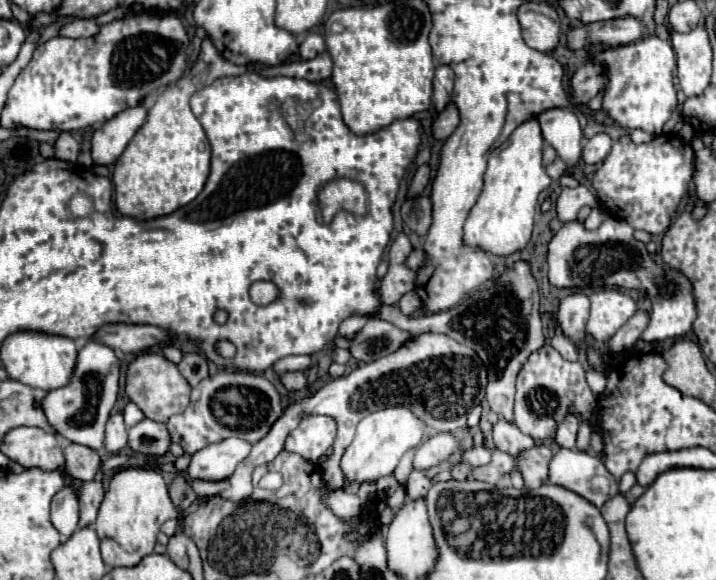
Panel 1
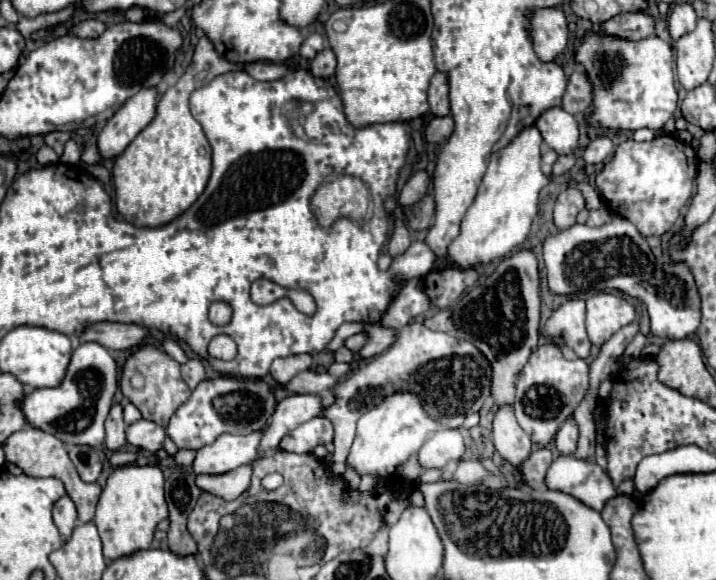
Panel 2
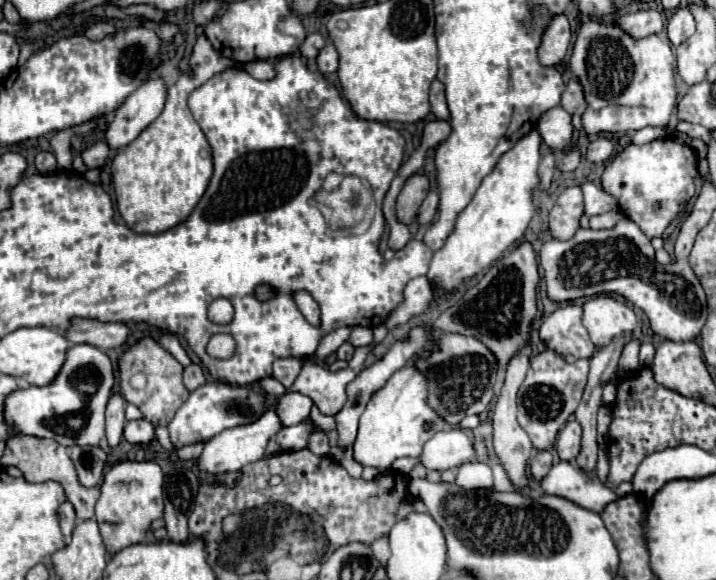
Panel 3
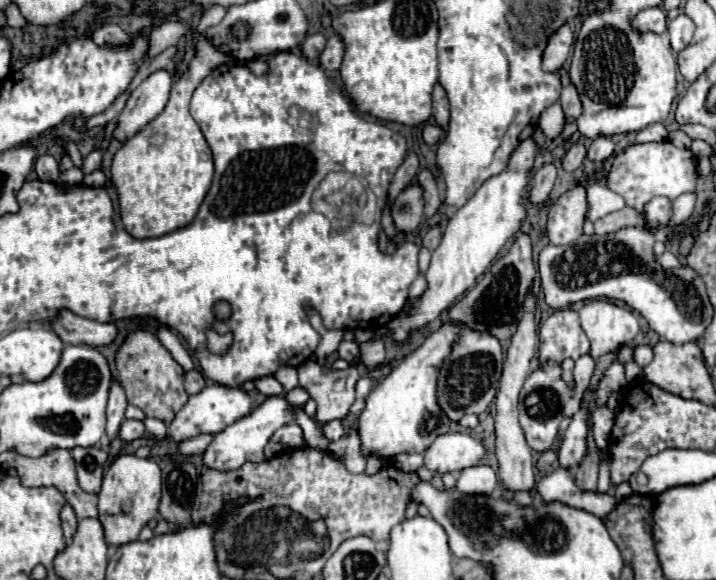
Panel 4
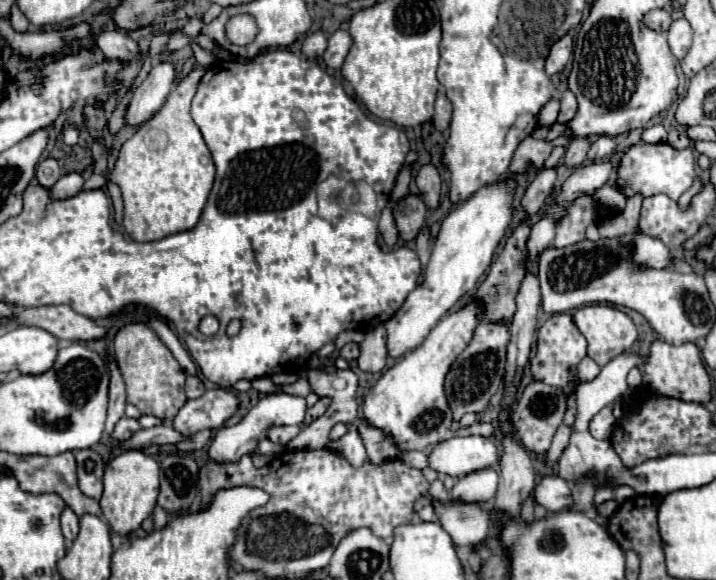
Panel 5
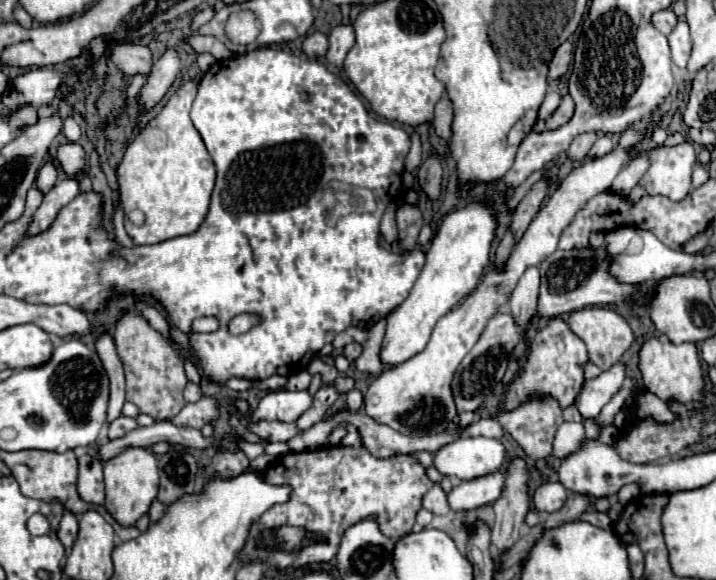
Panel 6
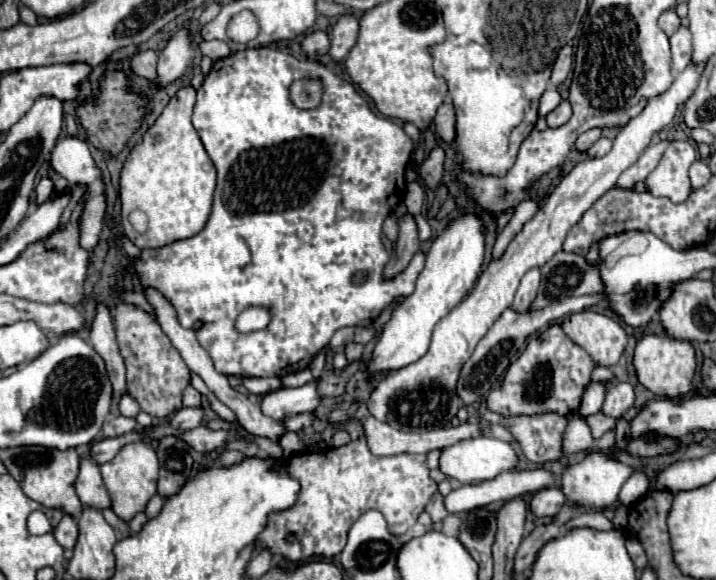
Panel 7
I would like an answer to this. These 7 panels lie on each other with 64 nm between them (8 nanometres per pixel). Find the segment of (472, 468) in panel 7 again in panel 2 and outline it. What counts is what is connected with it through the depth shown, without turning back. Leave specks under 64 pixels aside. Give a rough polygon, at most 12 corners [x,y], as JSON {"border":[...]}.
{"border":[[438,430],[418,452],[424,470],[466,456],[458,430]]}

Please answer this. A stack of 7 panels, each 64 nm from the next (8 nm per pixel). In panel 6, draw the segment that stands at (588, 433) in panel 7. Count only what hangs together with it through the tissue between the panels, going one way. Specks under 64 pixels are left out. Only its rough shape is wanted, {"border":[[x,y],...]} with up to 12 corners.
{"border":[[564,422],[554,440],[554,456],[566,458],[582,448],[582,422]]}

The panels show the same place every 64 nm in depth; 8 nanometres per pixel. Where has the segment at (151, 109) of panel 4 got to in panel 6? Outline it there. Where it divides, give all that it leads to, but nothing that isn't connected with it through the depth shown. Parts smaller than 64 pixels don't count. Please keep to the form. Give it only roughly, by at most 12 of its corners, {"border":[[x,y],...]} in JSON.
{"border":[[168,48],[154,62],[140,102],[154,108],[182,68],[180,52]]}

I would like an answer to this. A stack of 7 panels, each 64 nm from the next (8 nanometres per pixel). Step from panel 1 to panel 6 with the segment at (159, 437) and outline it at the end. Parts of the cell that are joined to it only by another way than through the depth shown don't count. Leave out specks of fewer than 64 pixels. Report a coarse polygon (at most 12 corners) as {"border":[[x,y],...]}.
{"border":[[120,416],[108,424],[110,440],[138,428],[134,418]]}

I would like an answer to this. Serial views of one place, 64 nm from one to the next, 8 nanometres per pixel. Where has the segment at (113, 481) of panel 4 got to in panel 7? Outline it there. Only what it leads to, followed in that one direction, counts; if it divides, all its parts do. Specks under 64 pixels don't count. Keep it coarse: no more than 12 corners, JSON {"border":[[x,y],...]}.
{"border":[[146,440],[100,466],[120,520],[156,494],[158,456]]}

